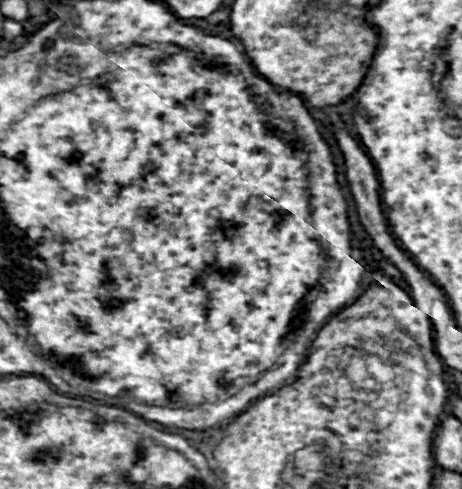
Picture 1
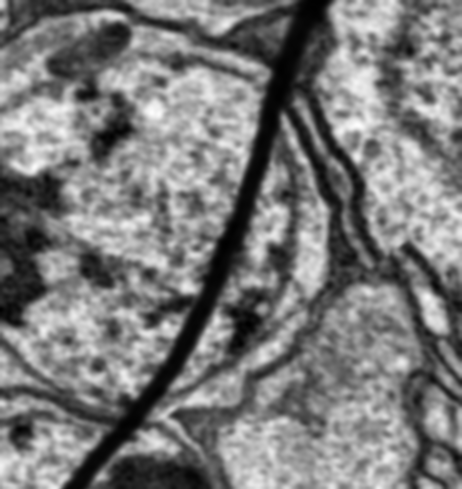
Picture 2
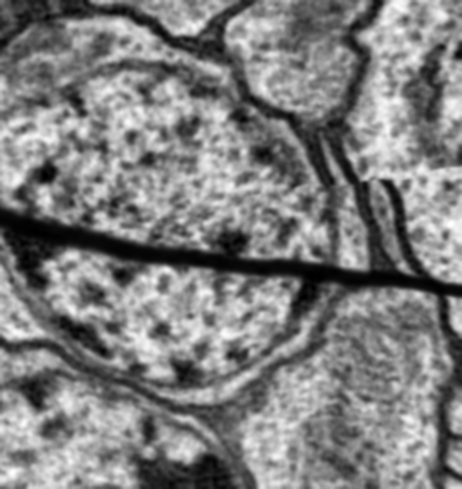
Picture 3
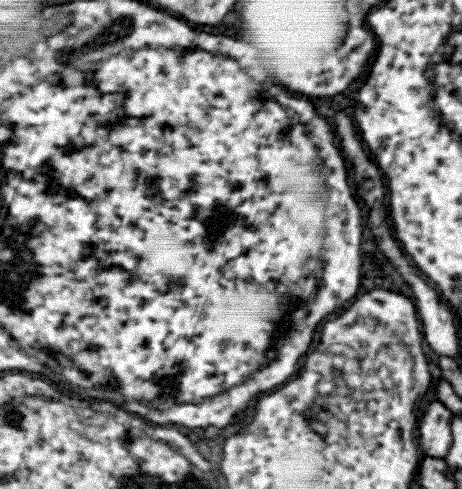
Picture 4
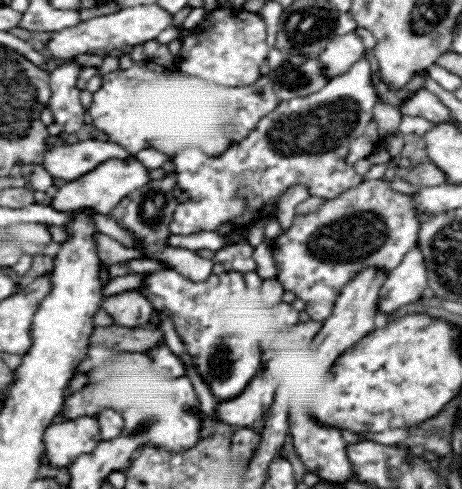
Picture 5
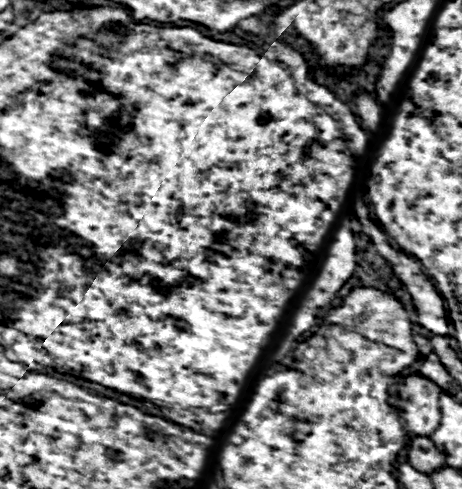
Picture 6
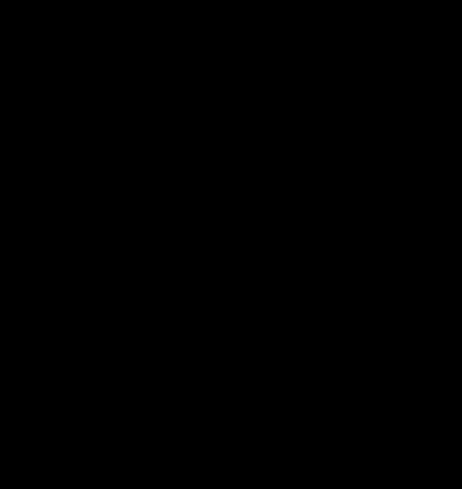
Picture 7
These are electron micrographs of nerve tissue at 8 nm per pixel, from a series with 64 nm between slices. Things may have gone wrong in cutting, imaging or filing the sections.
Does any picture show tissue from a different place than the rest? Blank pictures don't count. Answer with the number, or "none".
5

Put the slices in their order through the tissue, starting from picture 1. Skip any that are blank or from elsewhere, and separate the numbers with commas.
1, 3, 4, 2, 6

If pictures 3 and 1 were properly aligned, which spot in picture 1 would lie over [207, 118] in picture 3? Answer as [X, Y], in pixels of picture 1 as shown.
[219, 90]

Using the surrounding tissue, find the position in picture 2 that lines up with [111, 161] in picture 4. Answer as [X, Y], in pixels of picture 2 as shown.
[111, 175]

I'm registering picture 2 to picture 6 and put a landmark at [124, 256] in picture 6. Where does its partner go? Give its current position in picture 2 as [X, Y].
[110, 277]

